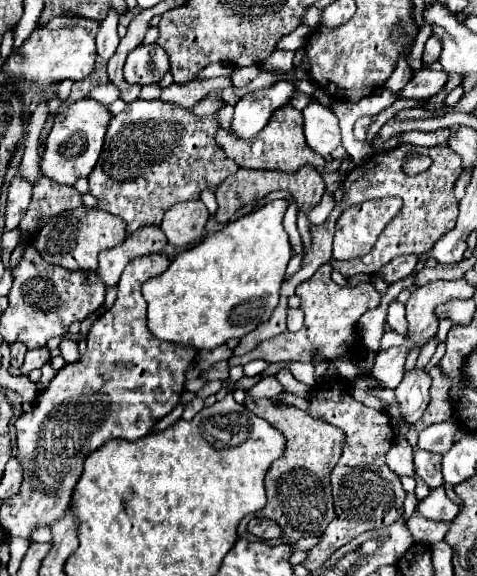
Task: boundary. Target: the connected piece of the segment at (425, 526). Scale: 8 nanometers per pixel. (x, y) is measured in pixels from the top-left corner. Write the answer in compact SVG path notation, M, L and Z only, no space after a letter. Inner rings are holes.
M417 511L411 515L411 519L407 521L415 543L427 543L427 545L435 545L437 541L441 541L449 529L449 524L443 521L431 521L431 519L423 519Z

